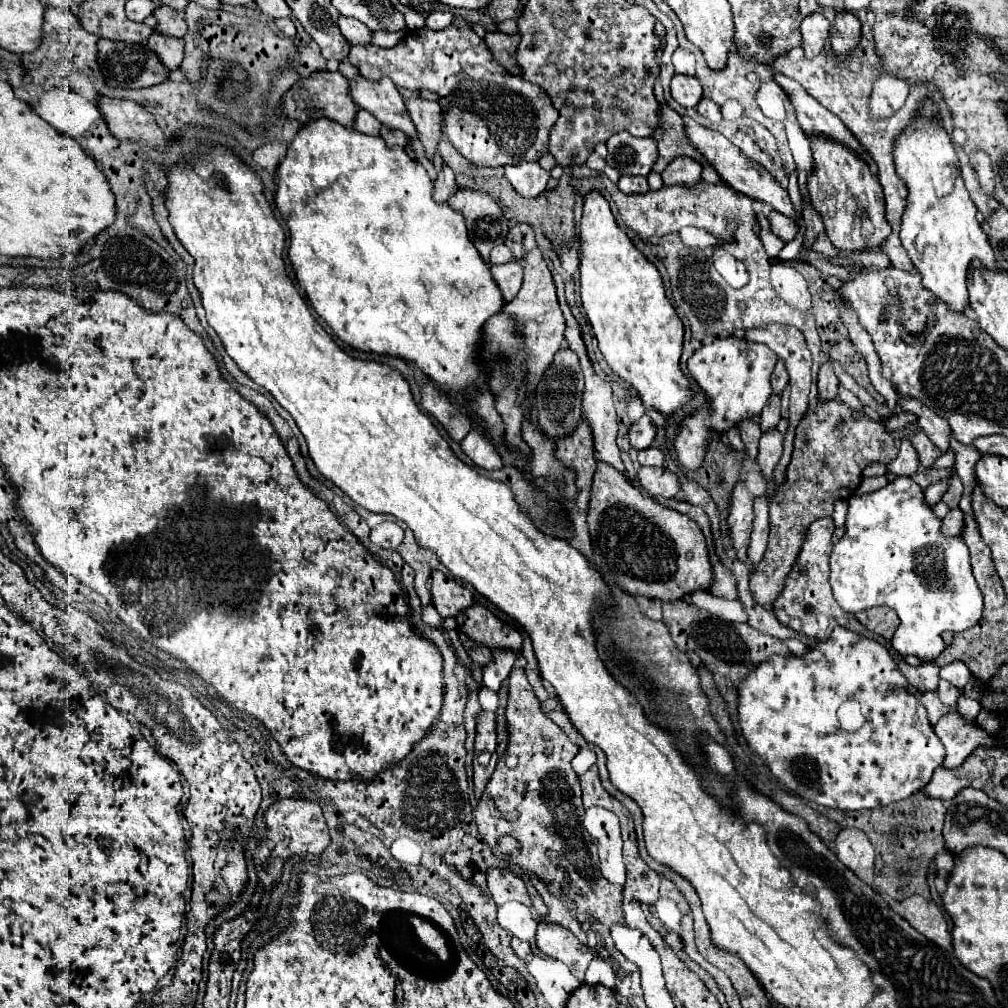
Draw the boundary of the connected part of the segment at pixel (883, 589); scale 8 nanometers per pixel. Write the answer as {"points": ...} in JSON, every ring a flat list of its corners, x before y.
{"points":[[895,478,881,490,849,498,845,536,835,544,831,554,831,588,839,606,851,614,873,606,893,608,901,620,891,642,893,648,903,656,913,654,921,662,931,662,945,650,941,640,945,630,963,632,975,626,983,612,983,596,971,574,965,540,961,536,943,536,941,518,933,514,931,506,925,502,923,488,911,478]]}

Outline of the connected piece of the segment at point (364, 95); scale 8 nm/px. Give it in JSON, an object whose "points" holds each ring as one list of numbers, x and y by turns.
{"points":[[357,76,349,86,349,94,359,108,369,110,379,122,387,126,395,126,405,132,407,138,417,138,413,130,413,122,409,122,409,114,405,110,403,98,397,86,389,78,381,78,379,82,371,82,363,76]]}

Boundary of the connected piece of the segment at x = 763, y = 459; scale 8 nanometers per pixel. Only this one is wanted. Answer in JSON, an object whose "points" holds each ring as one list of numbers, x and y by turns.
{"points":[[777,428,761,434,757,464,761,466,761,472,765,474,765,478,767,478,769,482,771,482,773,468,775,468,775,464,777,464,779,458,781,458,781,452,783,452,783,434,781,434]]}

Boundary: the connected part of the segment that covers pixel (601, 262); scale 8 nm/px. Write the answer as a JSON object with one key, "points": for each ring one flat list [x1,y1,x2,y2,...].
{"points":[[597,190,585,196,579,240,583,252,581,302,605,362,639,394,647,410,673,416,691,400,693,392,679,368,683,322,665,296,661,274,617,226,609,202]]}

